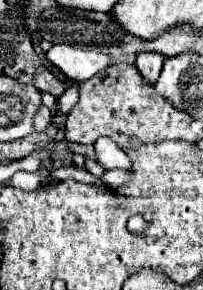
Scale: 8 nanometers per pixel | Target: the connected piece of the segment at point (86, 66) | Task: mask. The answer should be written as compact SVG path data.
M52 45L46 59L74 81L86 81L110 65L110 57L70 45Z

